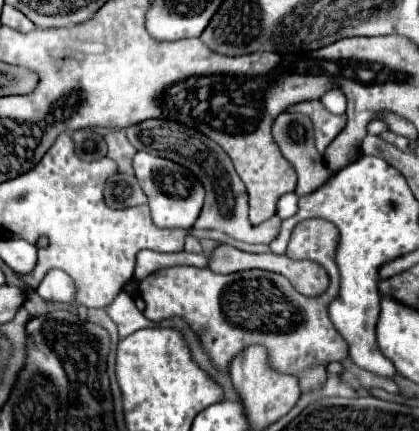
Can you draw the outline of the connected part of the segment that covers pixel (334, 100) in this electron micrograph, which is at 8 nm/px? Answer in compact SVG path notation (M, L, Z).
M332 89L330 93L326 93L326 97L322 97L322 103L334 115L346 113L346 97L344 97L344 93L338 93L338 89Z

